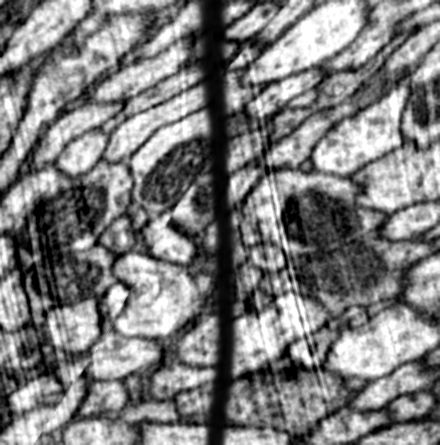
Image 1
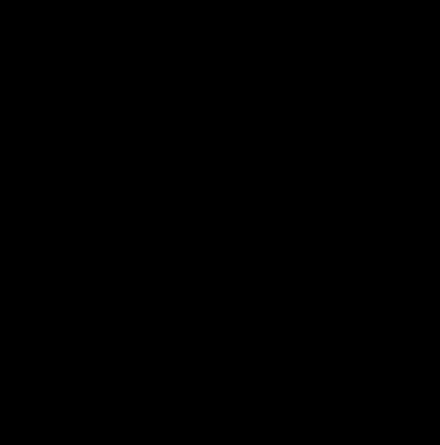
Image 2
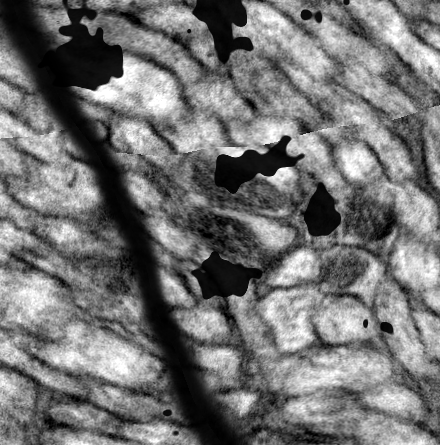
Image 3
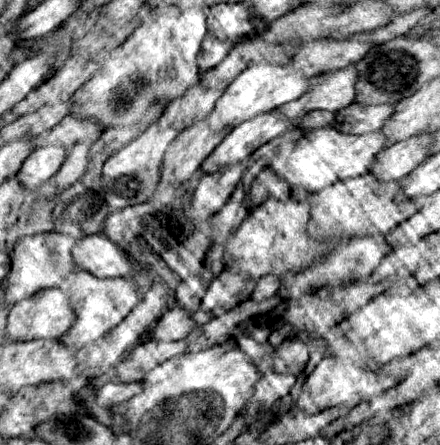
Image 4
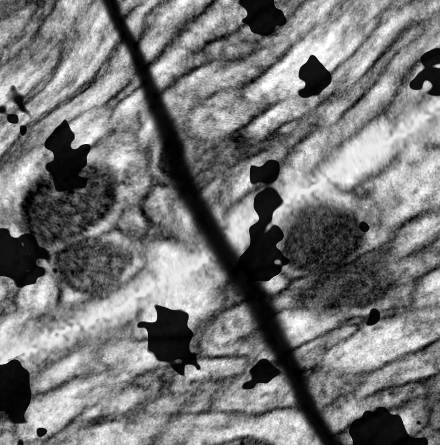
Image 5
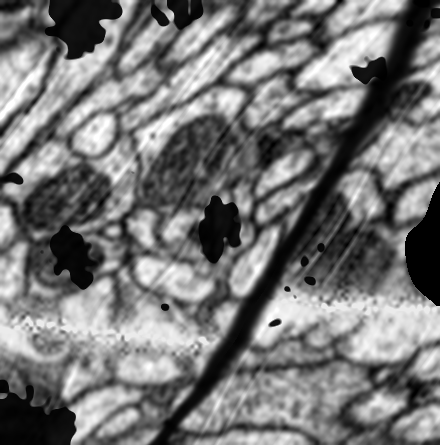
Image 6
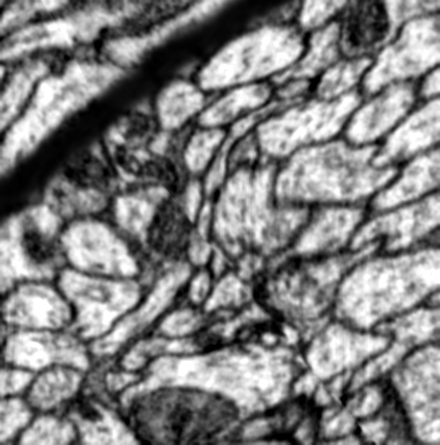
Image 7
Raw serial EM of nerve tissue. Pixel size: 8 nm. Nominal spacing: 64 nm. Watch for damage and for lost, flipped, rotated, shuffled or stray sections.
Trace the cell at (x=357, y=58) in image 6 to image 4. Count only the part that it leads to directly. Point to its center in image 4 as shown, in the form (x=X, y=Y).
(x=260, y=90)

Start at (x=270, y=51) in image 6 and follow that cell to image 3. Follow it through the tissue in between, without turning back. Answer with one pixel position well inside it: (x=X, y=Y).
(x=213, y=93)

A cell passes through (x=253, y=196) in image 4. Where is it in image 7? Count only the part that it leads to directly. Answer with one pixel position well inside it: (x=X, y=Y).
(x=244, y=150)

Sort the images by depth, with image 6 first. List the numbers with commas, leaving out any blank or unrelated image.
6, 5, 1, 3, 7, 4

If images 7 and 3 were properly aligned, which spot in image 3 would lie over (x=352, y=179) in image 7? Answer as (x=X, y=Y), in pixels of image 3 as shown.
(x=60, y=199)

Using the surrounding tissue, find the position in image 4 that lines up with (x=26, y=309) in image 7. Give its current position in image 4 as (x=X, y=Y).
(x=35, y=316)

